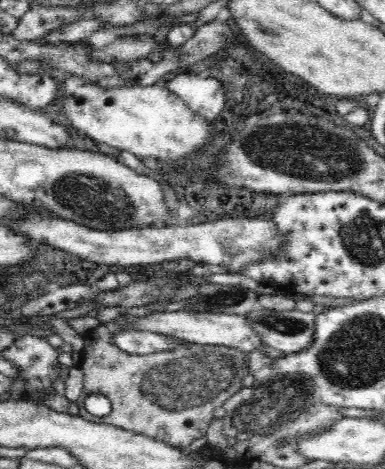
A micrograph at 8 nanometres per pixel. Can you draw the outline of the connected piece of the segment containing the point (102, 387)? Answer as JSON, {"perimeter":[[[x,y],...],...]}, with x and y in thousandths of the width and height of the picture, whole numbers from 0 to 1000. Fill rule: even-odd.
{"perimeter":[[[317,670],[281,689],[257,691],[223,714],[210,768],[200,776],[218,791],[218,827],[197,857],[205,866],[205,883],[234,900],[296,906],[351,925],[416,938],[455,955],[483,959],[504,938],[535,930],[561,870],[574,872],[582,855],[631,825],[629,806],[644,797],[644,755],[616,742],[556,733],[509,733],[486,727],[483,733],[473,733],[462,742],[436,742],[426,751],[332,755],[317,751],[294,731],[294,712],[317,701],[338,701],[335,687],[343,680],[345,674]],[[317,680],[327,684],[327,695],[309,691]],[[255,838],[288,853],[291,874],[281,887],[252,889],[221,872],[218,849]]]}

